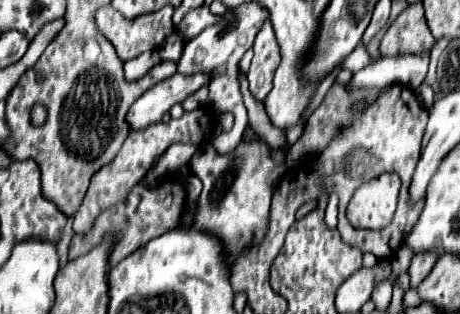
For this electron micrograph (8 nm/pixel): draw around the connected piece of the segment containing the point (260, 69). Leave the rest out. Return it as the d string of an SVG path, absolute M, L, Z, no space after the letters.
M269 17L263 21L263 27L257 33L253 49L255 49L255 55L249 69L249 89L259 101L263 101L267 91L271 89L273 73L281 59Z

